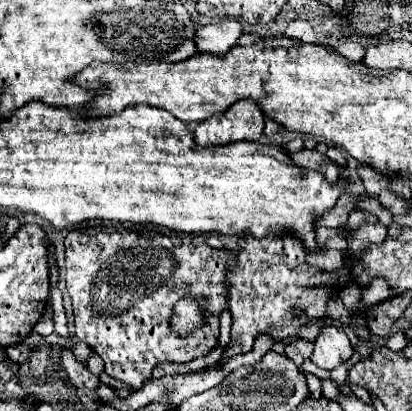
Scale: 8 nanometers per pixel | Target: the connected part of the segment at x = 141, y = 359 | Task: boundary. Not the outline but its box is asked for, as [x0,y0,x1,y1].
[65,225,235,391]

